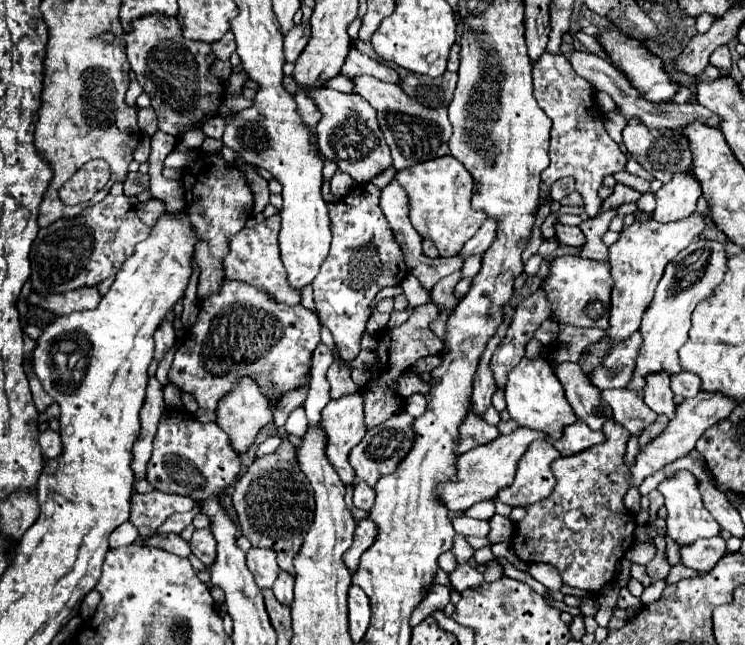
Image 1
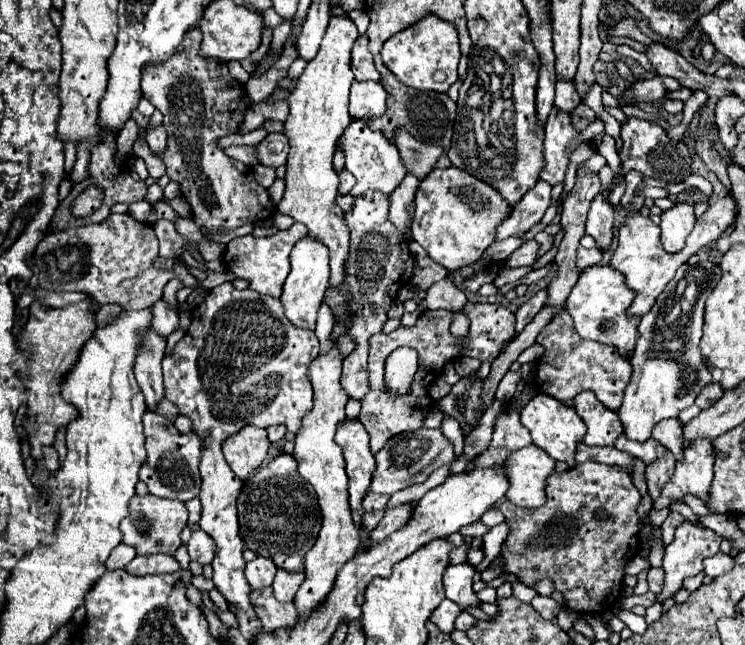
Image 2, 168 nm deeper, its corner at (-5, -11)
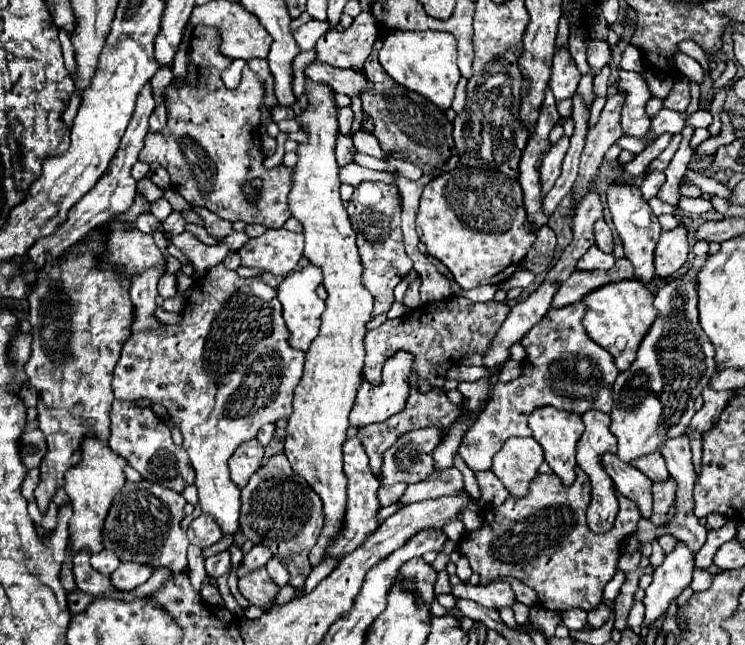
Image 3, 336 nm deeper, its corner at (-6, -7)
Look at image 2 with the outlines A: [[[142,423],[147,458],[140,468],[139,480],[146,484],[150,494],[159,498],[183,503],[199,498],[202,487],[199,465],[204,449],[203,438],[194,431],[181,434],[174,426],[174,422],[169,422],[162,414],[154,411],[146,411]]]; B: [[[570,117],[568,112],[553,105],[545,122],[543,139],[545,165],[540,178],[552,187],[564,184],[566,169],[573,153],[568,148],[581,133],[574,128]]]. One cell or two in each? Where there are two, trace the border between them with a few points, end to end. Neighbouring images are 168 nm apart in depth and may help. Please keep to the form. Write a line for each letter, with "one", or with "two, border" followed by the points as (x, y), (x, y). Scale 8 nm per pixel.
A: one
B: one

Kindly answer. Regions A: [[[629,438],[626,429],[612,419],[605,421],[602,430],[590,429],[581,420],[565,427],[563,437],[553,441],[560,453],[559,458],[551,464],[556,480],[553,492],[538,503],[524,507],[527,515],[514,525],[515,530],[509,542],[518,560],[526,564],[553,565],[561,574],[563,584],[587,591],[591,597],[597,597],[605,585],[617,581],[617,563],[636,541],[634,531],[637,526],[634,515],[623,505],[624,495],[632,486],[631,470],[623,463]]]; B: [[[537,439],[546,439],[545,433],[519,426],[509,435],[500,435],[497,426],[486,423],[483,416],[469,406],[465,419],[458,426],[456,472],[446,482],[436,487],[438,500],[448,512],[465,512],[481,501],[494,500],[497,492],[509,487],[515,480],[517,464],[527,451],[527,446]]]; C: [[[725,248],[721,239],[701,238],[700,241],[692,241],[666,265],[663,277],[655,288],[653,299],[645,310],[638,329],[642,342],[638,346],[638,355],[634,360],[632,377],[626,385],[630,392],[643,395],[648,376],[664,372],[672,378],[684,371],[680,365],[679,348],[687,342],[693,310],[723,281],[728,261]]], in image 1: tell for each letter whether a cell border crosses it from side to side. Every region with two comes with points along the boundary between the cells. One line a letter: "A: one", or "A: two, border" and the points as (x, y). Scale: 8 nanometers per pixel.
A: two, border (602, 430), (605, 436), (602, 442), (574, 454), (560, 456)
B: two, border (499, 434), (495, 439), (490, 440), (486, 444), (470, 448), (466, 452), (457, 455)
C: one

